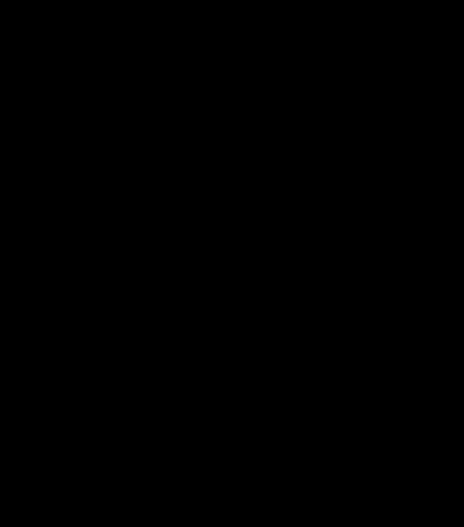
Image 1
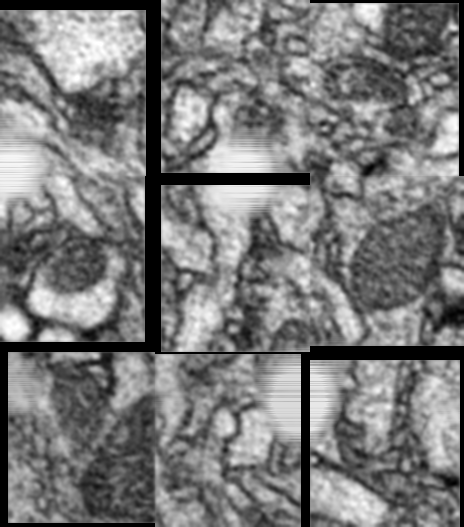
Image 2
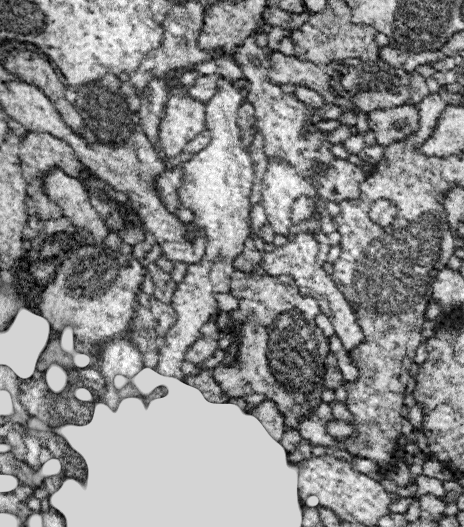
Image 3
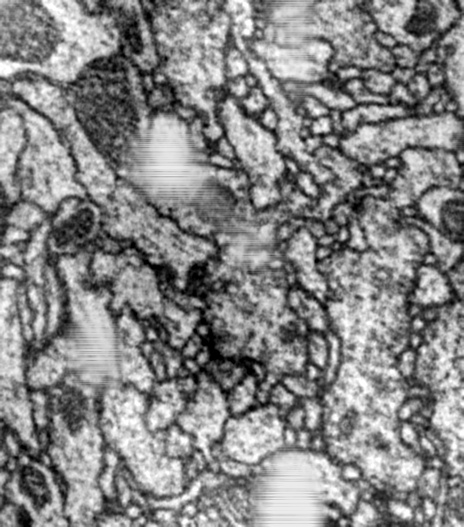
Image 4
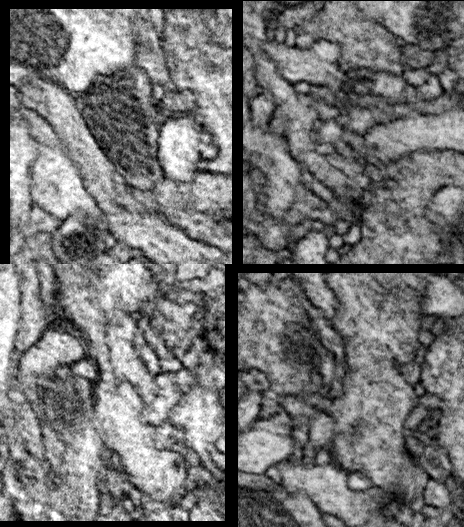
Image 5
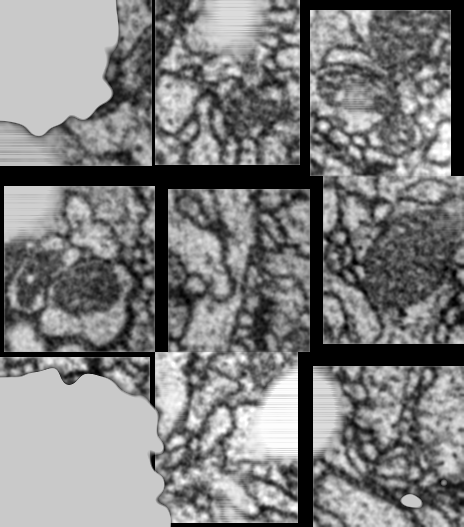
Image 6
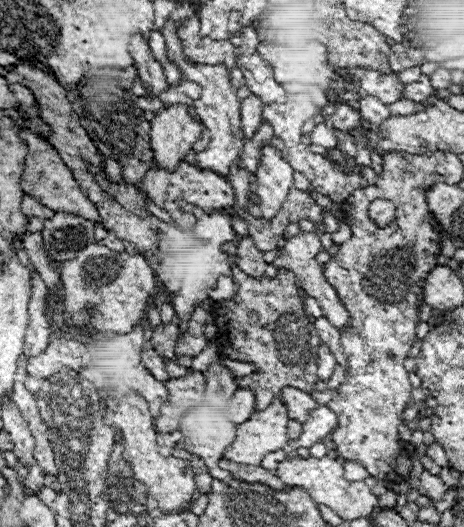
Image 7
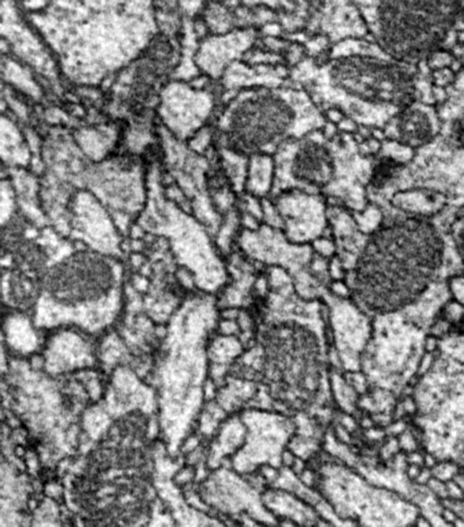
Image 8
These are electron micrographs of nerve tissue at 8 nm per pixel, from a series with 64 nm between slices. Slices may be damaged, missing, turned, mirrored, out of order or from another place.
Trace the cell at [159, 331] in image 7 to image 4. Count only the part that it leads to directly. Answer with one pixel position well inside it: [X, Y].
[173, 359]

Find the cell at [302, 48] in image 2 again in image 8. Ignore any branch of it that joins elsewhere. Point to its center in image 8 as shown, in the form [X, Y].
[316, 44]

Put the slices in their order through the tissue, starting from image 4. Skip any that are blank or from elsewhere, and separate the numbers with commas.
4, 5, 7, 3, 2, 6, 8

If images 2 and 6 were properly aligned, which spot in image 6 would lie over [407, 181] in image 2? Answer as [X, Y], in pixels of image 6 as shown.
[420, 179]

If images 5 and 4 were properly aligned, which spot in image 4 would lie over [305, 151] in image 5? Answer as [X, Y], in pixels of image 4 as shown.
[295, 150]

